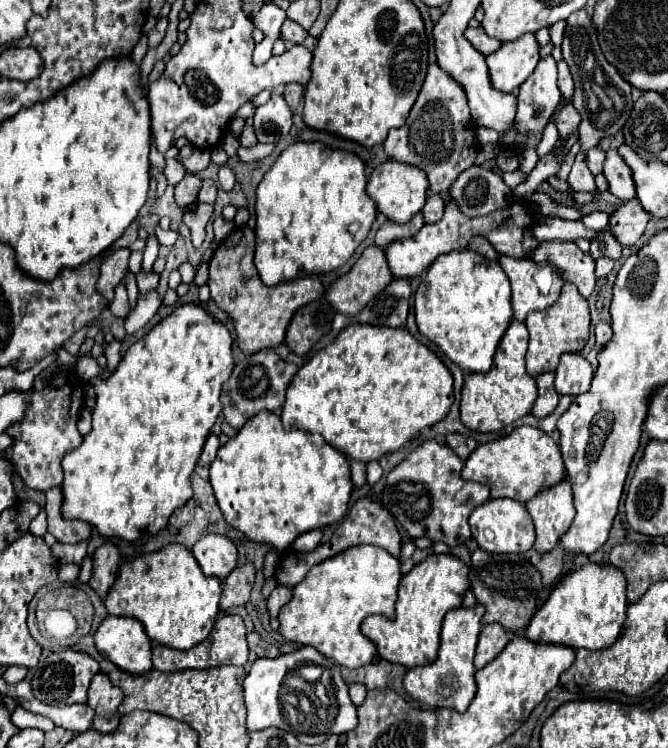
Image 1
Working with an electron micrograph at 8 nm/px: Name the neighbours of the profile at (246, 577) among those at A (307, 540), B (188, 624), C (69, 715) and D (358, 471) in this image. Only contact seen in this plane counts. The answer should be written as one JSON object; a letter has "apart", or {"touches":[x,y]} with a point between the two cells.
{"A":"apart","B":{"touches":[220,596]},"C":"apart","D":"apart"}

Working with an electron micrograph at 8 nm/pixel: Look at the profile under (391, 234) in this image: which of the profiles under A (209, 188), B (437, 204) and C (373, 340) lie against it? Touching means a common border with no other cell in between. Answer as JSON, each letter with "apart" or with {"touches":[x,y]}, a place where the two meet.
{"A":"apart","B":{"touches":[423,217]},"C":"apart"}

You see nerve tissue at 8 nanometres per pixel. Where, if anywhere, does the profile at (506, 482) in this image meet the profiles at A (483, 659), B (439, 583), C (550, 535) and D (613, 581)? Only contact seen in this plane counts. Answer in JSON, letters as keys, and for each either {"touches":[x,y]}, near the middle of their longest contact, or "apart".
{"A":"apart","B":"apart","C":{"touches":[545,489]},"D":"apart"}

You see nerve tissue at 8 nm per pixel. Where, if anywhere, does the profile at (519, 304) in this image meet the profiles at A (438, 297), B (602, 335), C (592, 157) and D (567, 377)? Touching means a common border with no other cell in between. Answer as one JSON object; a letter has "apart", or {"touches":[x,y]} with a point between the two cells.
{"A":{"touches":[510,287]},"B":"apart","C":"apart","D":"apart"}

